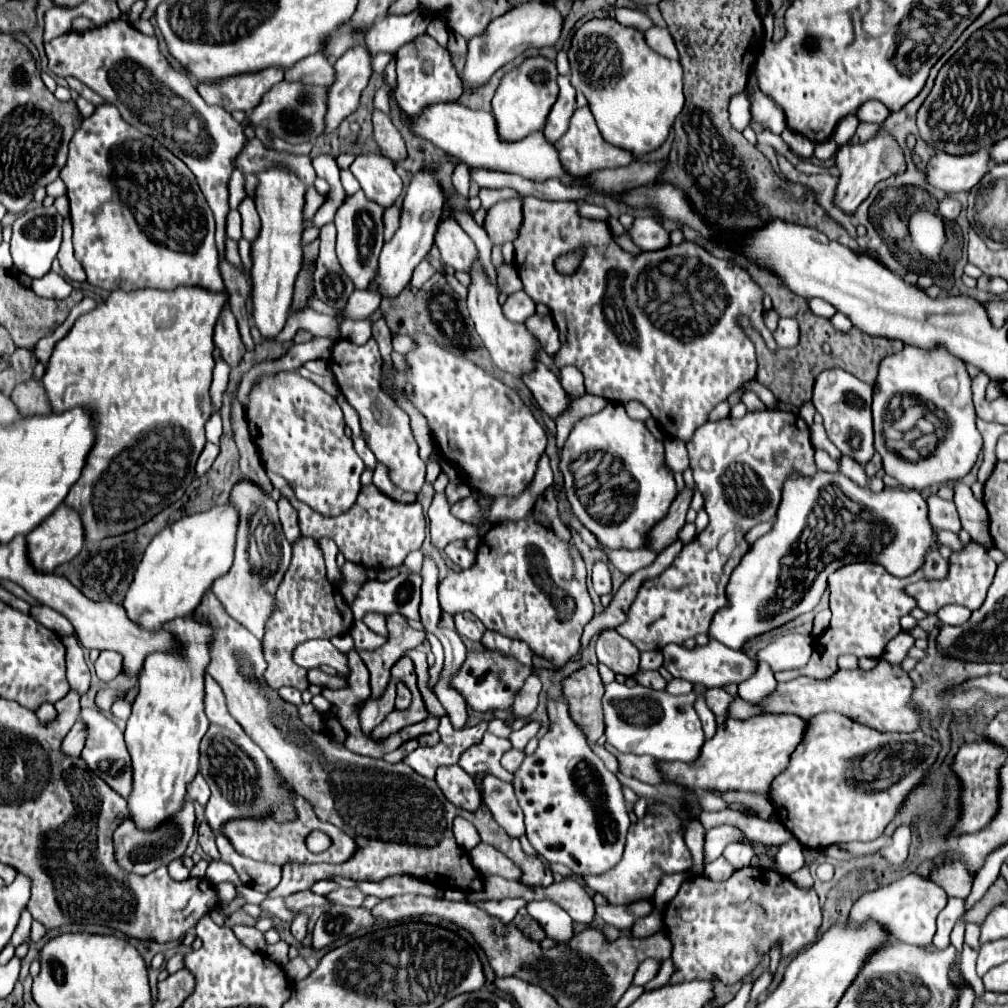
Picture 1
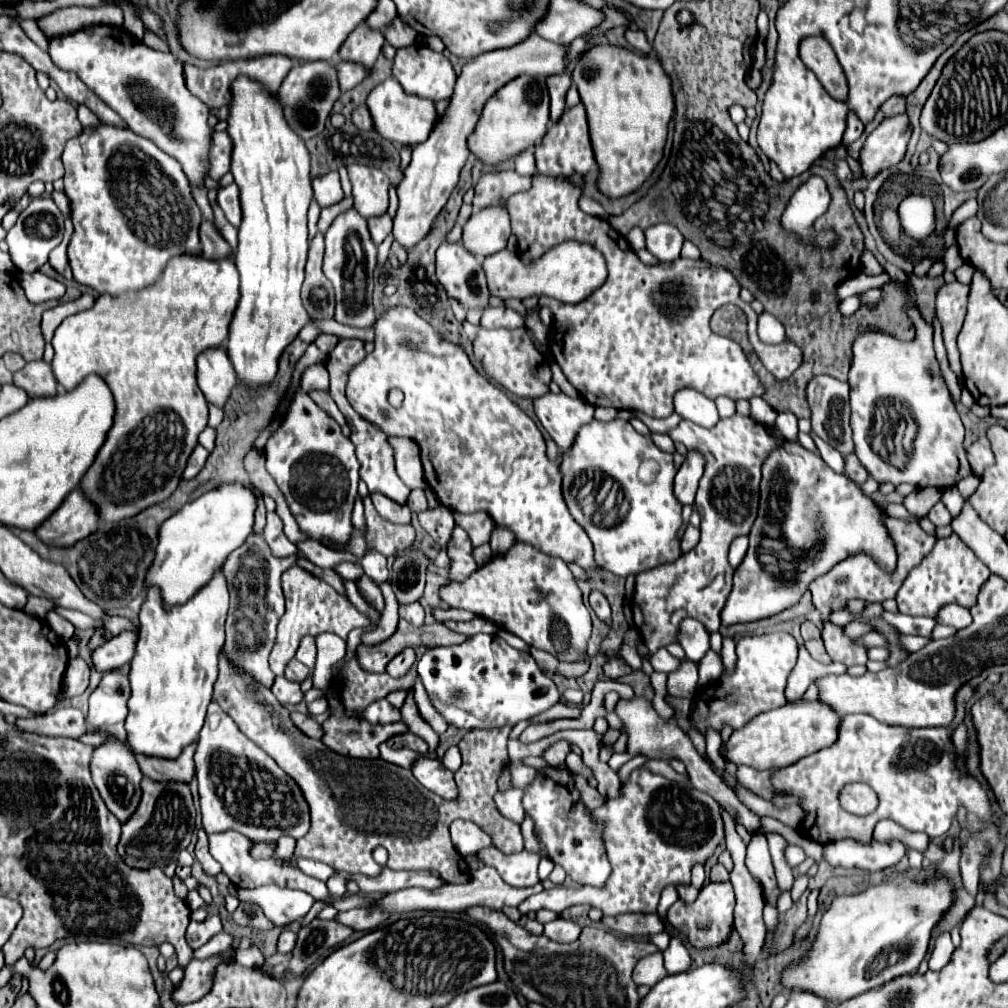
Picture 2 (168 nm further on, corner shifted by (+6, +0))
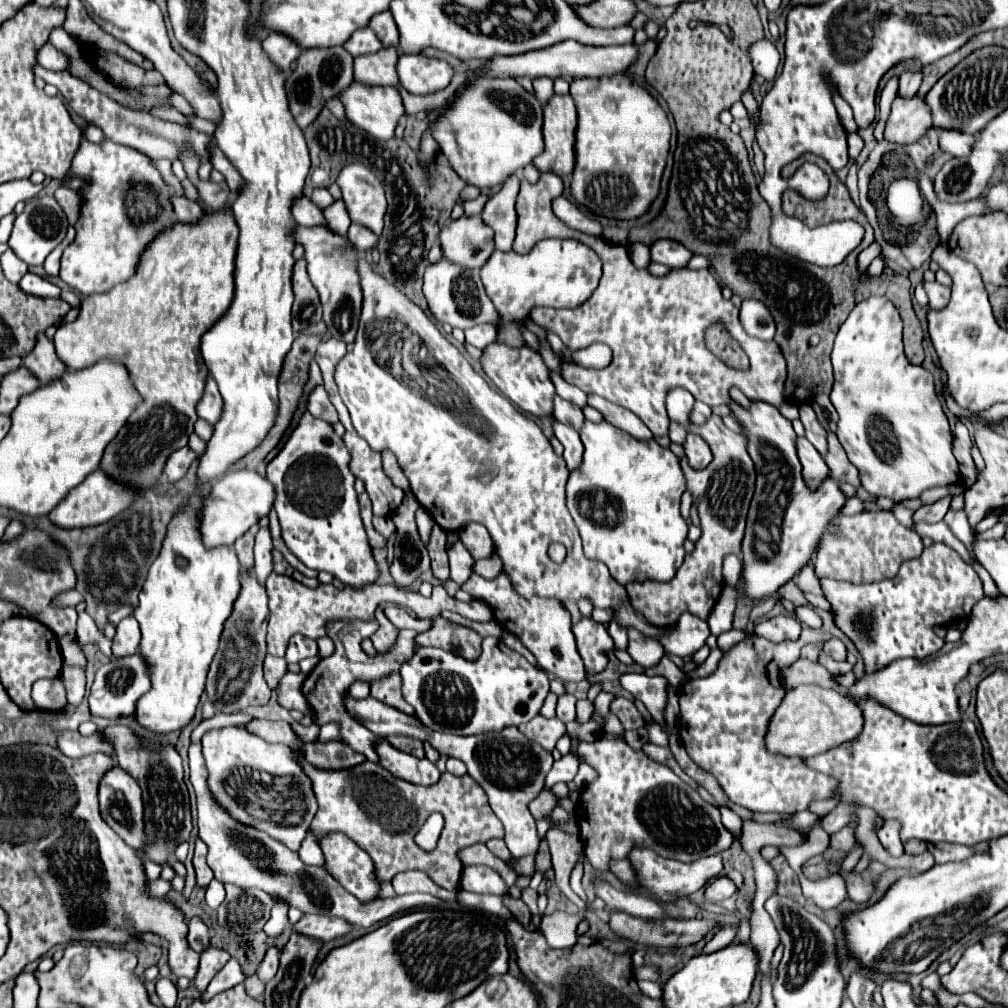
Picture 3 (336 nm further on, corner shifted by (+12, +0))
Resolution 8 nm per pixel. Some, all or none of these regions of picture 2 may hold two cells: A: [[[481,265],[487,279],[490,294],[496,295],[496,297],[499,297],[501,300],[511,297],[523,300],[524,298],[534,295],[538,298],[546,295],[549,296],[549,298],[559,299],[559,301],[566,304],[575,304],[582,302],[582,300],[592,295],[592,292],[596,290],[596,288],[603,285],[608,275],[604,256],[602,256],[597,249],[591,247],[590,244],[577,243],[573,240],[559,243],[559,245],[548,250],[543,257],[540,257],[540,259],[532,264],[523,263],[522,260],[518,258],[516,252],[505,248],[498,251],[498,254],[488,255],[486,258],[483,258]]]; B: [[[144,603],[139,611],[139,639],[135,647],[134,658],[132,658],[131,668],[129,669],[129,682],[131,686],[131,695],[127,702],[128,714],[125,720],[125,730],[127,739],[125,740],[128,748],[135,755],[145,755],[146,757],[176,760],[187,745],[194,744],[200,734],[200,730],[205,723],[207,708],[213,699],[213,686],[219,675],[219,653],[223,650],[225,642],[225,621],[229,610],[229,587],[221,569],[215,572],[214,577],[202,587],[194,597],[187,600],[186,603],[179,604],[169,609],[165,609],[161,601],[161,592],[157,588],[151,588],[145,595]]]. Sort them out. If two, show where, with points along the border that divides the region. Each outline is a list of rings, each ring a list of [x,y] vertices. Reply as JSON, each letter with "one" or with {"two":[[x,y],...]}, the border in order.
{"A":"one","B":"one"}

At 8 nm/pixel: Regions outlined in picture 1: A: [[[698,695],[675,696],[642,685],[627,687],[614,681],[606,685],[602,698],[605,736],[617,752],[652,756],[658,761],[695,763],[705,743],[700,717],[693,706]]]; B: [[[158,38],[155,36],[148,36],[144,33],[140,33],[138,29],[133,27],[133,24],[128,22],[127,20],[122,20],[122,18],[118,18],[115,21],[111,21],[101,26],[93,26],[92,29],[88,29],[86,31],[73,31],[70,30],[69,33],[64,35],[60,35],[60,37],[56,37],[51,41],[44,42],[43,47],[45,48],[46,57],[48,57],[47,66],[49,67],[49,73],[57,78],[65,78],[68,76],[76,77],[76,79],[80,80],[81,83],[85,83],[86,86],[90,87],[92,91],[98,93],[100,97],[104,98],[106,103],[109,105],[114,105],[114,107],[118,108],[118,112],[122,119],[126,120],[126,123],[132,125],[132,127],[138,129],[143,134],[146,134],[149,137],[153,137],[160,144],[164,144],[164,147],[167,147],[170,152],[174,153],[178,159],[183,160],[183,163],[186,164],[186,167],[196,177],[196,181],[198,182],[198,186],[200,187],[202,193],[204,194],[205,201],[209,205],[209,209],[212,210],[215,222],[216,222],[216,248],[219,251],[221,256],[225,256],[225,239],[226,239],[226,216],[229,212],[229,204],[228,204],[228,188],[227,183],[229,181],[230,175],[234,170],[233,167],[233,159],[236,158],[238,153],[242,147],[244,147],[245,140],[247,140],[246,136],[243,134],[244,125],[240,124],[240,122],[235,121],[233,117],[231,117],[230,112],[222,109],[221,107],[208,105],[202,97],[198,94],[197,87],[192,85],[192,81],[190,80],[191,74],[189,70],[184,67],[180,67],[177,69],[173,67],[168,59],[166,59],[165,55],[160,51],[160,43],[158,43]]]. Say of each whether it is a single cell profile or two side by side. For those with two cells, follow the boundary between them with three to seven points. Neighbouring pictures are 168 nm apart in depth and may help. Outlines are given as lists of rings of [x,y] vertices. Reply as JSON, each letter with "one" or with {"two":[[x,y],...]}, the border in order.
{"A":"one","B":"one"}

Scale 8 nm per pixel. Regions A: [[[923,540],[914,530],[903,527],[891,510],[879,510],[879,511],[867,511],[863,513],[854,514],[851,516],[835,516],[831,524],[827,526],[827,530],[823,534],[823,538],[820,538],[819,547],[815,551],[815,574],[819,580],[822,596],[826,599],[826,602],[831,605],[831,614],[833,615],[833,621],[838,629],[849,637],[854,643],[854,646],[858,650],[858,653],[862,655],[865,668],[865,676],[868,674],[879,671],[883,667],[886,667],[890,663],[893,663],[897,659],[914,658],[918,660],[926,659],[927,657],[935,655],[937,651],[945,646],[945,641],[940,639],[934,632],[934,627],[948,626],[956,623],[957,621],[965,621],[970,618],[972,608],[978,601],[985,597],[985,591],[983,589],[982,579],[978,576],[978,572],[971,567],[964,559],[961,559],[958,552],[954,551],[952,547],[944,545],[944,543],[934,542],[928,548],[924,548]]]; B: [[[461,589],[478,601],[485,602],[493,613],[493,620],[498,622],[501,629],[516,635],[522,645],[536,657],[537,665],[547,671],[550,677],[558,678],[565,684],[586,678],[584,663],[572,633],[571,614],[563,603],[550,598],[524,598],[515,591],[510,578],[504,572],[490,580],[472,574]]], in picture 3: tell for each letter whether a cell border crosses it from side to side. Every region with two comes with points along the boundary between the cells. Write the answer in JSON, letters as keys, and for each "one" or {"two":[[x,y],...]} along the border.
{"A":{"two":[[924,548],[914,558],[906,560],[890,578],[866,583],[831,577],[818,579]]},"B":"one"}

